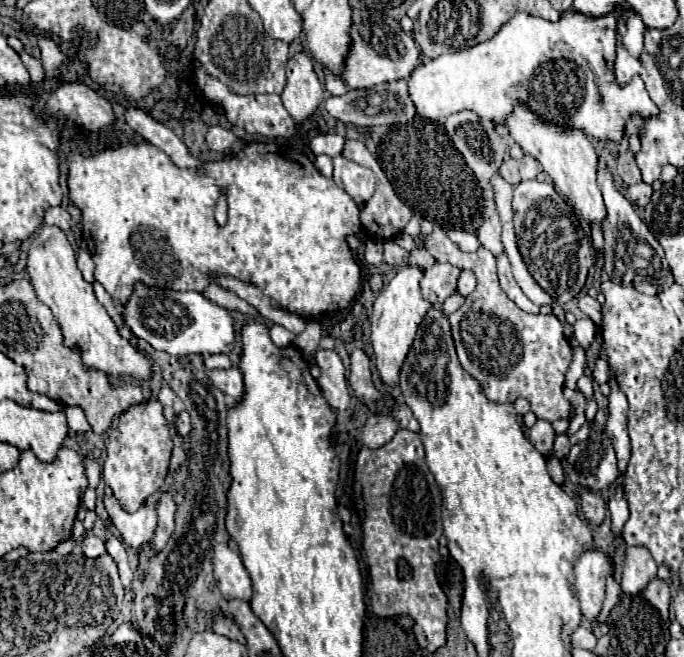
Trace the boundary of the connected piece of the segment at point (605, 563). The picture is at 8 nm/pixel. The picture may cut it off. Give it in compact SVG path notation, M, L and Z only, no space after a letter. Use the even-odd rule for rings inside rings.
M590 548L578 558L574 574L574 586L582 606L582 614L584 618L594 620L602 610L606 578L610 576L610 556L598 548Z

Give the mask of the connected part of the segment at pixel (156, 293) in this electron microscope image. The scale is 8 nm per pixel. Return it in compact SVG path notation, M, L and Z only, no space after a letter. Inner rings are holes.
M142 282L134 284L132 296L124 304L124 322L134 336L146 340L156 350L174 356L186 354L220 354L234 348L234 320L226 308L212 304L200 292L176 292L152 288Z

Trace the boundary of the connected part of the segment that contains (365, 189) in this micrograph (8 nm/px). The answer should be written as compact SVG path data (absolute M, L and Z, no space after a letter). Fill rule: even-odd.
M334 156L332 164L336 186L340 186L358 206L364 202L364 198L370 198L374 194L376 176L370 168L344 160L344 156Z

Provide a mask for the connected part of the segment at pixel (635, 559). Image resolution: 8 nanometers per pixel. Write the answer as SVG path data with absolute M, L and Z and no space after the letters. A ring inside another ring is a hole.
M626 546L624 550L624 570L620 588L624 594L638 594L644 590L644 584L656 576L656 562L652 560L646 546Z

